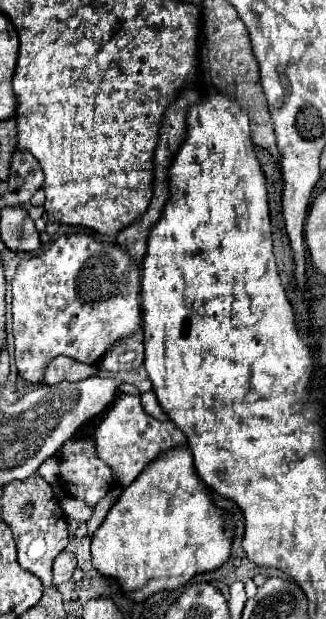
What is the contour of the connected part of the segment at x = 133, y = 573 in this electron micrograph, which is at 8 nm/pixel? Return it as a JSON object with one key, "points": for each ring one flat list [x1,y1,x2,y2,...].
{"points":[[179,445,161,453,145,467,145,471,139,473,139,477,129,487,123,489,101,527,93,533,93,565,101,575,117,579,125,595,133,601,143,601,163,589,177,589,193,575,219,569,231,555,235,521,227,511,213,503,211,495,213,491,207,489,193,467,193,453,189,445]]}

